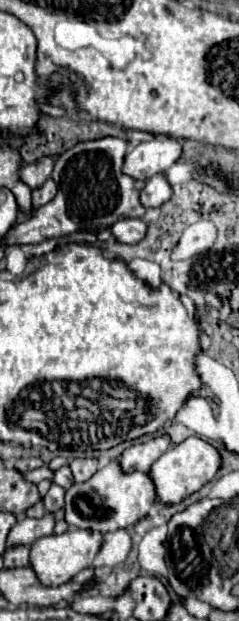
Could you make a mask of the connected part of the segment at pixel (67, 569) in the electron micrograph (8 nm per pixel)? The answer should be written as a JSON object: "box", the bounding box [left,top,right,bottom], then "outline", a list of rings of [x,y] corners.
{"box":[30,528,104,586],"outline":[[[70,528],[60,536],[52,534],[52,536],[40,538],[32,544],[30,564],[44,586],[60,586],[60,584],[70,582],[84,568],[92,566],[98,550],[102,546],[102,540],[104,540],[102,534],[96,530],[78,530],[78,528]]]}

